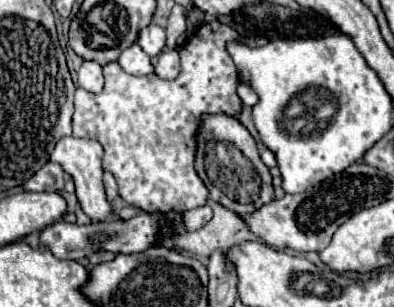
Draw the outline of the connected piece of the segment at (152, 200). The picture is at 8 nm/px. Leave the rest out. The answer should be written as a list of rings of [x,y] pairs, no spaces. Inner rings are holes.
[[[209,21],[179,47],[181,73],[173,81],[165,81],[155,73],[135,77],[121,69],[119,63],[105,65],[105,89],[95,95],[81,87],[75,91],[73,135],[97,139],[103,149],[103,169],[111,171],[119,185],[119,195],[145,211],[179,209],[189,211],[205,205],[209,191],[195,171],[197,129],[201,117],[225,113],[237,117],[243,101],[237,95],[237,67],[233,65],[227,43],[241,41],[243,45],[265,45],[265,37],[241,37],[229,25]]]

